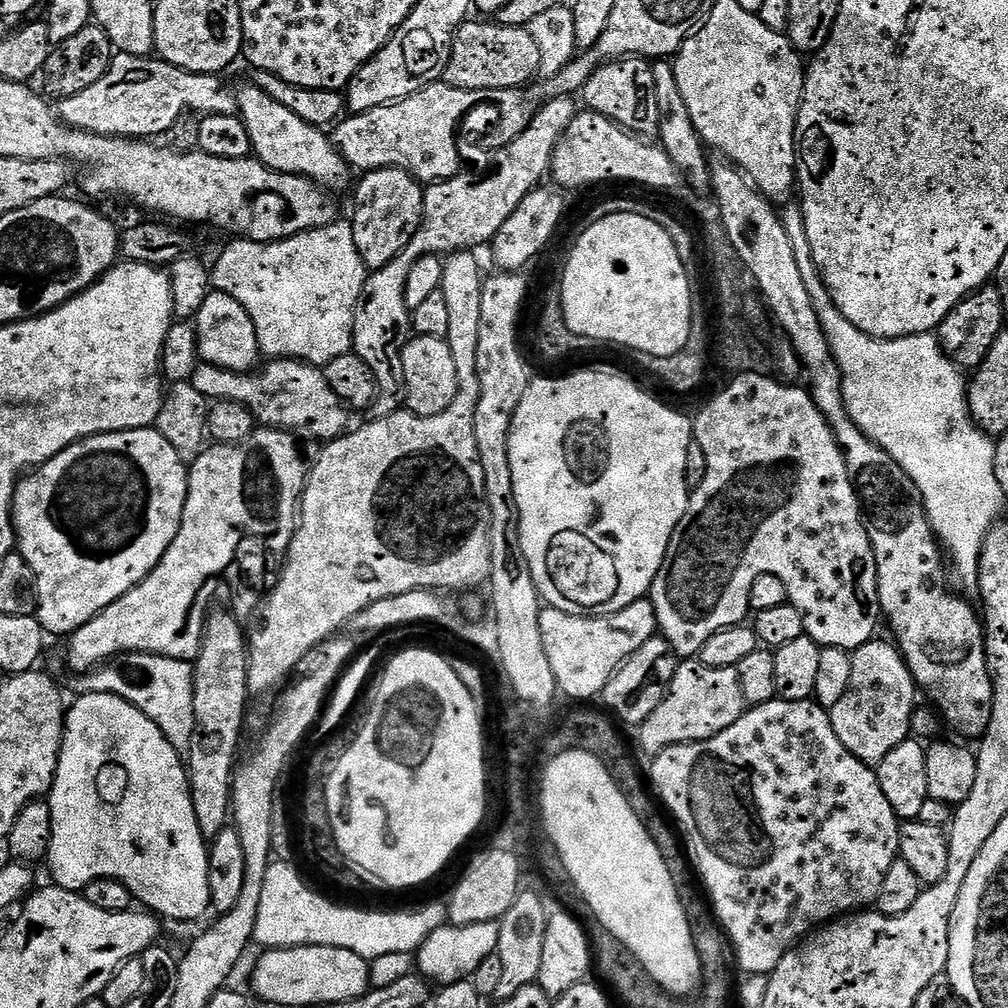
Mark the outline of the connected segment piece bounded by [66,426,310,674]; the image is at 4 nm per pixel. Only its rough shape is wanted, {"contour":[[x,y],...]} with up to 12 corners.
{"contour":[[301,441],[191,461],[158,566],[67,637],[69,670],[195,661],[212,580],[257,611],[288,559]]}

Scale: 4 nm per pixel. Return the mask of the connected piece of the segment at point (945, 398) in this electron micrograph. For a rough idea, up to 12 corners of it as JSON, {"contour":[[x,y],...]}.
{"contour":[[801,205],[784,229],[848,416],[918,486],[966,587],[1006,504],[935,335],[846,322]]}

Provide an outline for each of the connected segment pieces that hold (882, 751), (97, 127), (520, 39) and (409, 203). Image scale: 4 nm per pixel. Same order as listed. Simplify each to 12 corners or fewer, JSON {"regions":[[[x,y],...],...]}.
{"regions":[[[895,643],[852,652],[830,709],[838,742],[879,766],[912,732],[916,679]],[[113,55],[59,101],[68,127],[160,138],[184,113],[233,115],[216,74]],[[461,26],[443,83],[523,88],[540,71],[527,28]],[[404,169],[365,171],[350,217],[365,269],[414,238],[424,188]]]}

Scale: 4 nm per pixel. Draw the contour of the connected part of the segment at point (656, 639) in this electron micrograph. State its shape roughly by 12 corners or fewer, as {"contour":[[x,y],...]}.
{"contour":[[663,635],[606,682],[603,707],[639,726],[674,682],[678,657]]}

